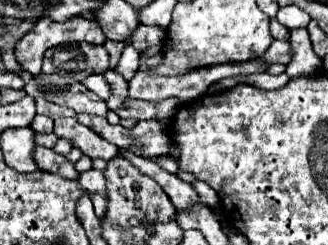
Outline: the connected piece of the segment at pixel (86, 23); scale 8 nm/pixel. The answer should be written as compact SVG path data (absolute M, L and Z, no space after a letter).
M84 16L70 18L66 22L56 22L52 18L40 18L36 28L30 30L24 40L16 44L16 60L32 72L38 74L42 68L42 56L48 48L68 44L68 42L92 42L104 44L106 36L96 20Z

